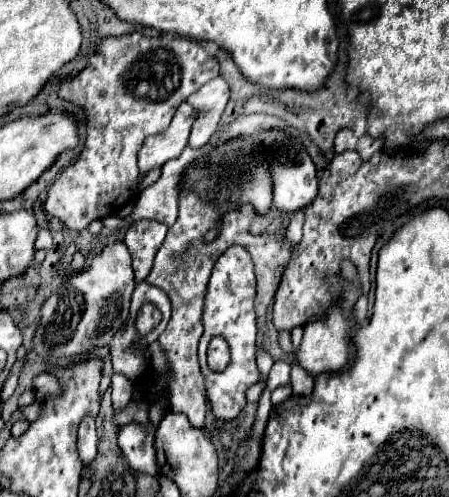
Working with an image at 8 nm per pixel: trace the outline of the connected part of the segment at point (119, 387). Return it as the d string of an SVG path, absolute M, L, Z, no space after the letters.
M122 374L112 376L112 404L116 410L122 410L130 402L130 380Z

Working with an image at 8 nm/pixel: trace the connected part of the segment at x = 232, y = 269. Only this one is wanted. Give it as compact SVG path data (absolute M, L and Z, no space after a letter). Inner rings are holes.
M230 246L216 262L202 312L204 334L198 344L200 368L206 378L206 392L216 418L234 420L242 408L246 406L246 390L260 380L256 368L256 312L254 312L254 296L256 296L256 278L254 264L246 248ZM212 336L222 336L230 346L230 364L224 372L212 372L206 364L206 348Z

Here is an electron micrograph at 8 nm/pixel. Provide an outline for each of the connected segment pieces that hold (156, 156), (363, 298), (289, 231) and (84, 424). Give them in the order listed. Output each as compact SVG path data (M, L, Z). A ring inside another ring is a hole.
M184 102L176 110L174 120L170 122L166 132L146 138L146 142L138 152L138 168L142 168L142 174L148 174L148 170L152 168L162 168L168 160L180 156L196 118L198 110L194 110L188 102Z
M361 295L354 305L354 325L358 326L368 318L368 299L366 295Z
M300 210L300 212L292 214L290 224L288 224L288 228L286 228L286 236L288 236L288 240L290 240L292 244L298 244L298 242L300 242L300 238L302 238L302 226L304 226L304 212Z
M84 416L80 426L78 426L78 450L80 450L80 460L84 466L94 460L96 456L96 420L92 416Z

